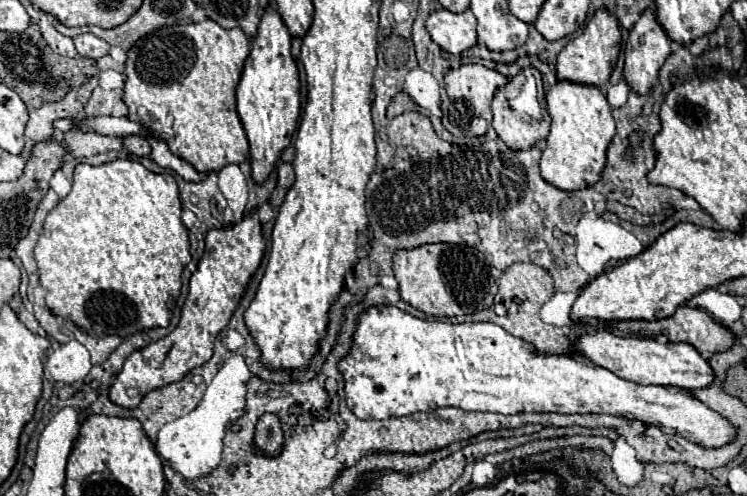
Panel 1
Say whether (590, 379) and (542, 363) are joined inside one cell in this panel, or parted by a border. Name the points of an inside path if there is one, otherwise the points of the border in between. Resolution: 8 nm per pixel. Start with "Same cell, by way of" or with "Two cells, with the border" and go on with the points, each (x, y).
Same cell, by way of (564, 370)

